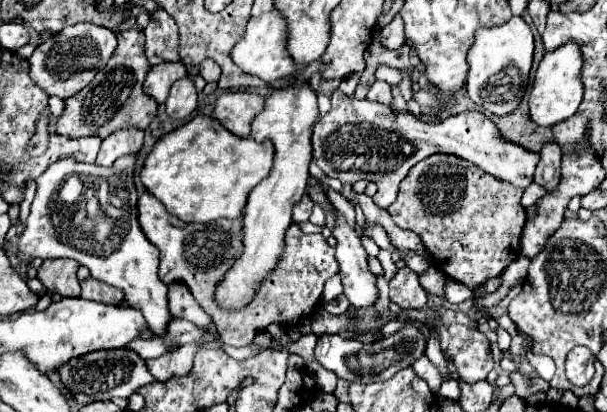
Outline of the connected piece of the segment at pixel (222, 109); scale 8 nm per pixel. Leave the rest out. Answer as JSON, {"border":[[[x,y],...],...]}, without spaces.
{"border":[[[227,91],[221,93],[213,107],[213,117],[239,137],[249,137],[251,121],[263,107],[263,97],[249,91]]]}

